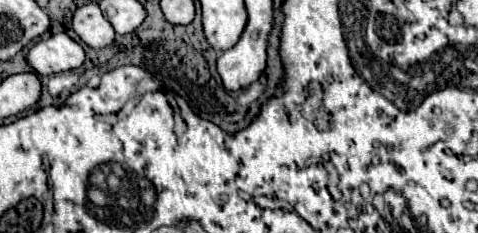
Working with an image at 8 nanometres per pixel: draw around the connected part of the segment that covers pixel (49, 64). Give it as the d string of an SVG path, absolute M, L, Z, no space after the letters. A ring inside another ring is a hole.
M57 33L37 41L27 53L27 61L39 75L63 73L85 63L85 49L67 33Z

